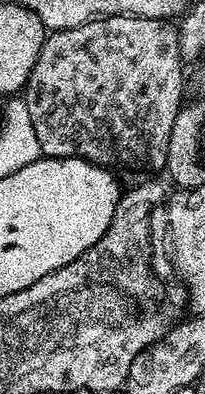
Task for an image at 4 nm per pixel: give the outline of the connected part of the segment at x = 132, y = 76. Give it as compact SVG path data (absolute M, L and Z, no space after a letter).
M98 17L73 29L49 32L22 90L41 154L77 157L105 167L144 161L148 169L163 170L168 164L170 131L185 100L180 65L180 30L168 19Z

